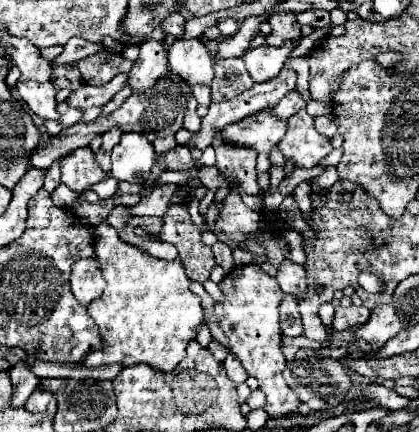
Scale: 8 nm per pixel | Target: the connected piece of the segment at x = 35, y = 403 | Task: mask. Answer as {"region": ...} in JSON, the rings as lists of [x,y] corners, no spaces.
{"region":[[[36,388],[28,402],[26,402],[26,410],[28,412],[40,412],[40,414],[48,414],[48,416],[54,416],[56,412],[56,396],[52,396],[52,392],[44,392],[42,388]]]}

